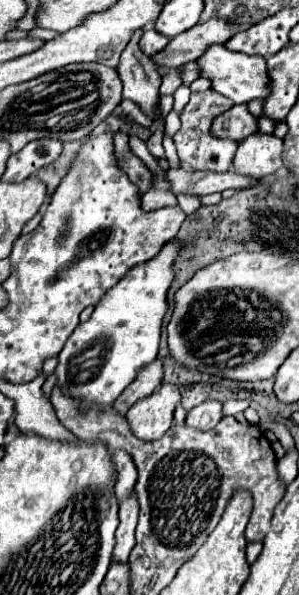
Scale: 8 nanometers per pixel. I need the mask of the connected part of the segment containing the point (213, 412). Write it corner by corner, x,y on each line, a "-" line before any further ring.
204,401
198,407
188,411
186,425
200,429
200,431
206,431
206,429
216,427
222,417
224,415
222,415
222,403
220,401

